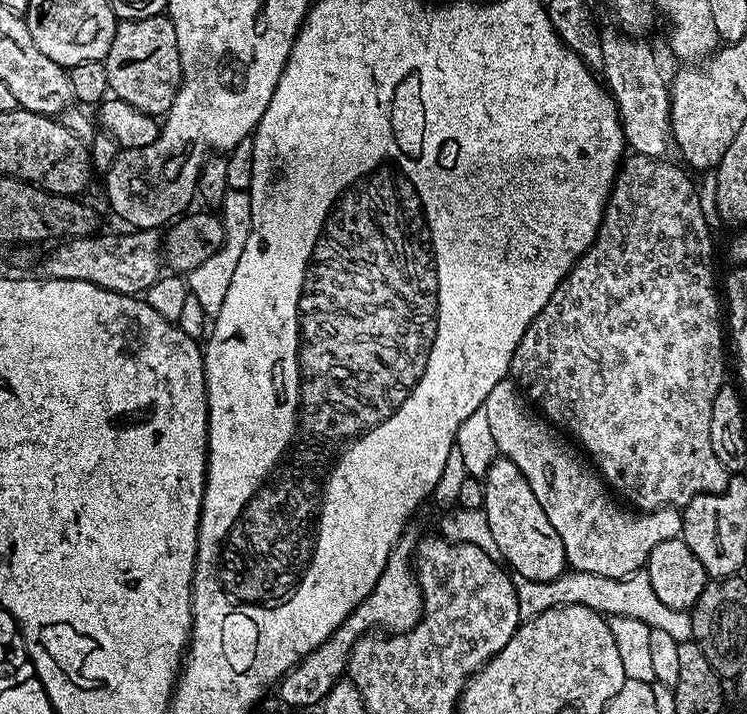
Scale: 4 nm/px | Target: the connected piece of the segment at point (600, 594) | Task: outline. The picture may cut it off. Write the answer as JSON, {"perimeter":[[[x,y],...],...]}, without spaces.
{"perimeter":[[[564,571],[553,580],[515,581],[518,610],[521,617],[531,618],[542,614],[561,604],[577,604],[603,614],[605,617],[625,615],[626,618],[636,618],[646,623],[650,628],[665,630],[678,643],[692,638],[692,618],[688,612],[674,610],[658,601],[654,594],[654,586],[650,586],[647,571],[635,572],[632,576],[622,578],[606,578],[602,574],[586,574],[585,572]]]}

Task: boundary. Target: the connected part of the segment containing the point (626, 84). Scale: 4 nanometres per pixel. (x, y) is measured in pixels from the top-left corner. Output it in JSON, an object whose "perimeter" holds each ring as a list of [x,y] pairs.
{"perimeter":[[[605,27],[600,33],[602,42],[602,80],[609,92],[612,100],[616,104],[616,109],[620,115],[620,125],[624,131],[624,143],[637,156],[654,156],[664,158],[669,155],[672,139],[672,115],[670,114],[670,91],[669,81],[664,80],[660,73],[660,64],[656,61],[656,52],[650,45],[646,44],[642,38],[629,38],[619,27]]]}

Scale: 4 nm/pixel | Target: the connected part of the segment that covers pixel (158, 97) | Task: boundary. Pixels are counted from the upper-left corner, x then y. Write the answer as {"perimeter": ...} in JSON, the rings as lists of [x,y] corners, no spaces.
{"perimeter":[[[167,14],[141,20],[120,20],[114,42],[103,61],[108,90],[115,99],[130,102],[130,106],[157,118],[168,115],[180,89],[182,66],[174,22]]]}

